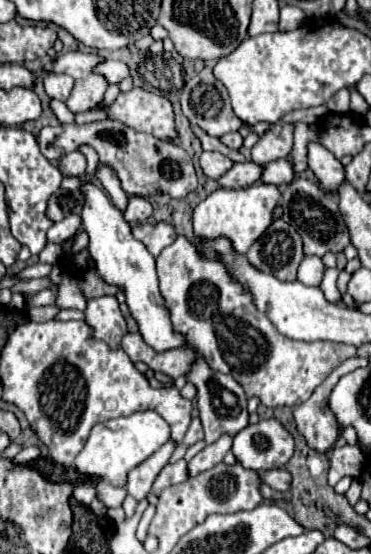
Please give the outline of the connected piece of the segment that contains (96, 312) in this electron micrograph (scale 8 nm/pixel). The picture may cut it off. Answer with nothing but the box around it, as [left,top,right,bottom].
[85,295,127,349]

